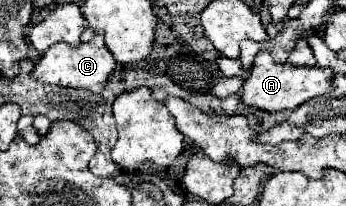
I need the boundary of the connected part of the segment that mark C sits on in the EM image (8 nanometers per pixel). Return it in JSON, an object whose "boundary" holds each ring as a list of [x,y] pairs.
{"boundary":[[[96,32],[90,42],[82,42],[80,46],[70,46],[66,42],[50,46],[40,60],[34,64],[32,78],[44,84],[56,84],[56,86],[70,86],[70,88],[88,88],[94,94],[102,92],[104,82],[114,72],[116,60],[110,56],[110,50],[104,44],[102,32]]]}

